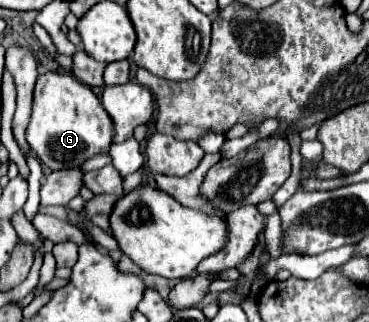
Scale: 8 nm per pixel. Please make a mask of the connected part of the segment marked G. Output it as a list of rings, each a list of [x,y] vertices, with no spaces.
[[[46,72],[38,76],[34,88],[34,108],[26,140],[34,156],[38,156],[48,170],[76,168],[78,162],[110,152],[112,120],[90,86],[72,78],[70,72]]]

